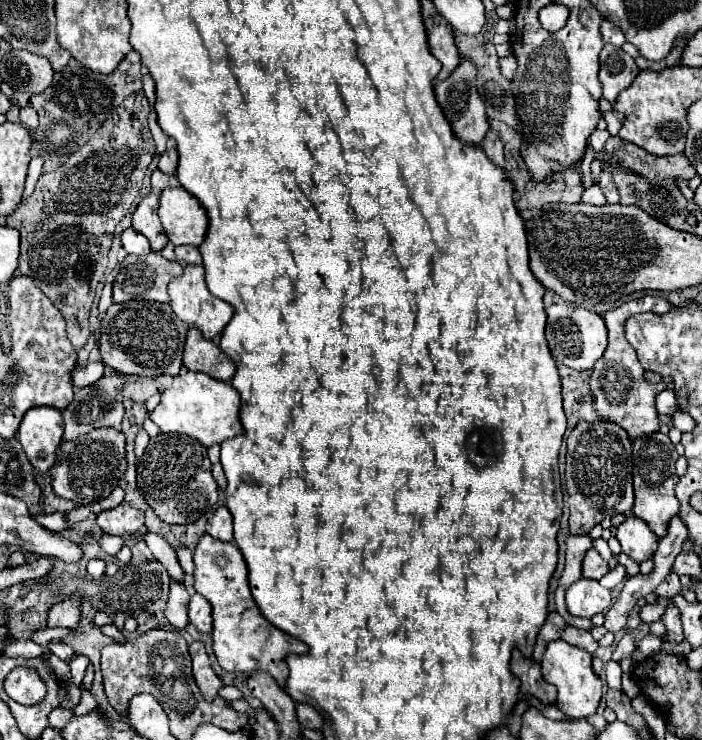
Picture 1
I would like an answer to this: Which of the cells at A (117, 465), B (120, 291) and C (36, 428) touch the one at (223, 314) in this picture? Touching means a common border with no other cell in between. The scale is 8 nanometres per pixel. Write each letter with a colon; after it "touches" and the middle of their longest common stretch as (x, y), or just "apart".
A: apart
B: touches (170, 283)
C: apart

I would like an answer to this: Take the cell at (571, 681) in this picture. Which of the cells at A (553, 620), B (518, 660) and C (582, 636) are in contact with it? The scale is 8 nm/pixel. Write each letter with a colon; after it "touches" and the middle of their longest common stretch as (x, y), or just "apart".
A: touches (545, 647)
B: touches (548, 682)
C: touches (575, 645)

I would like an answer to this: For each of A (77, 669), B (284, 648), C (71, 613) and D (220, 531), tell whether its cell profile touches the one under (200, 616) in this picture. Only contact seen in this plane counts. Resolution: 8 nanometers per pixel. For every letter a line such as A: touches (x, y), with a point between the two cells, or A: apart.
A: apart
B: touches (210, 606)
C: apart
D: apart

